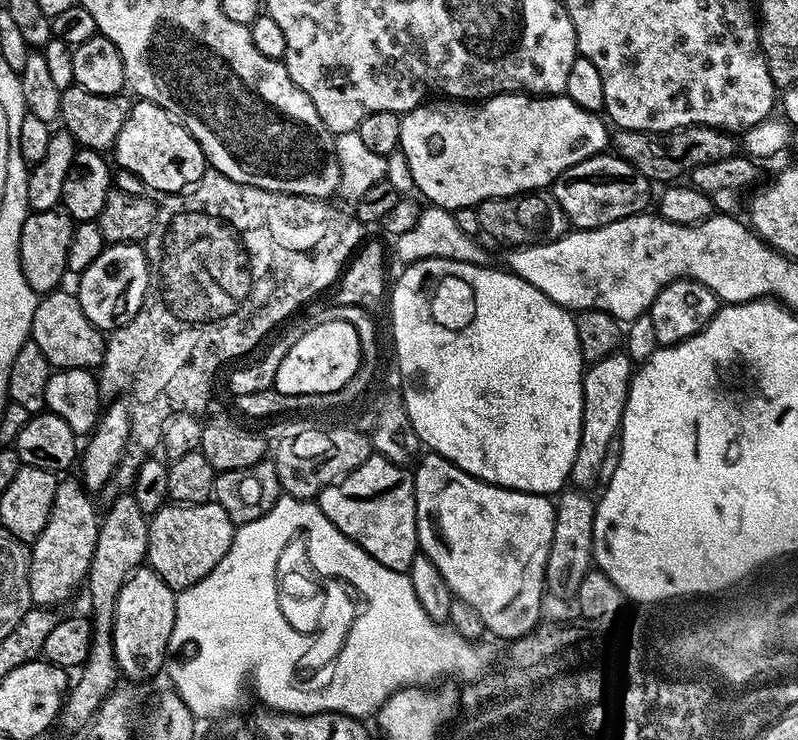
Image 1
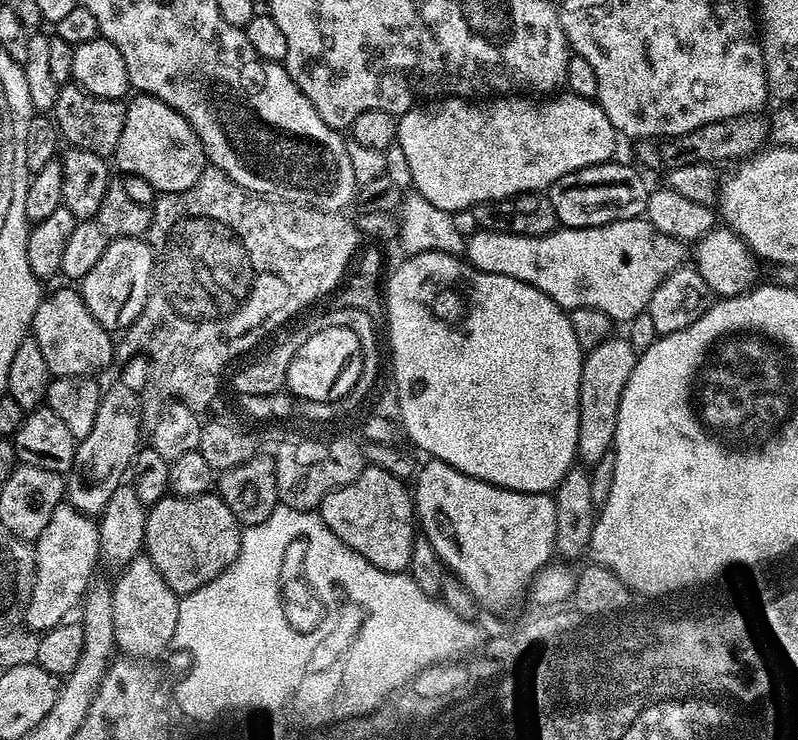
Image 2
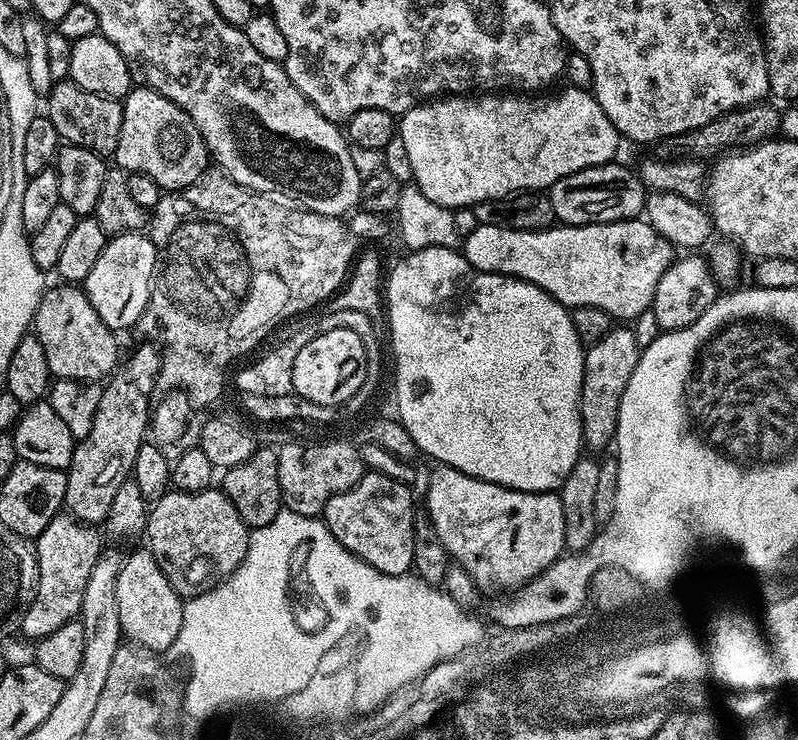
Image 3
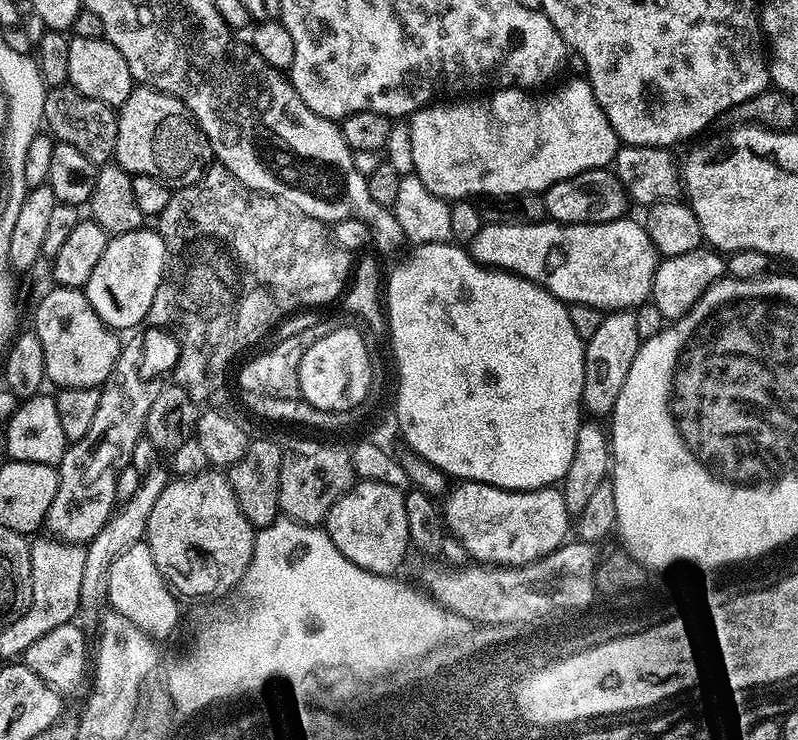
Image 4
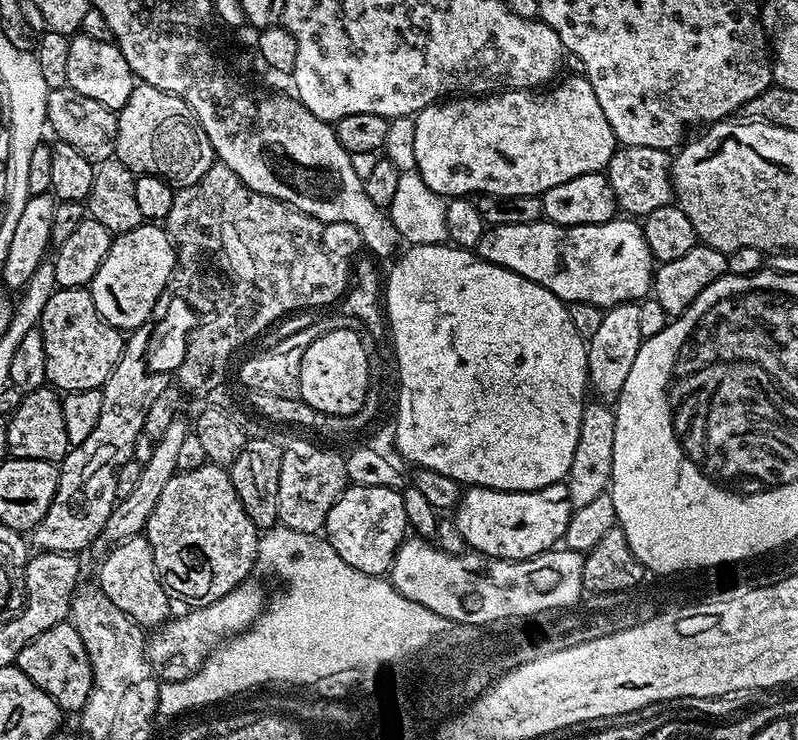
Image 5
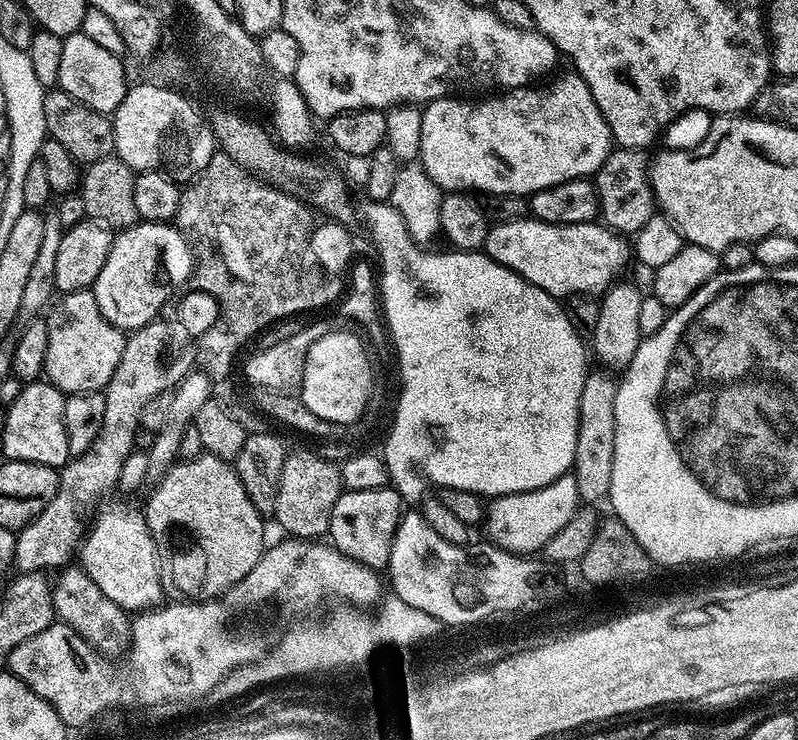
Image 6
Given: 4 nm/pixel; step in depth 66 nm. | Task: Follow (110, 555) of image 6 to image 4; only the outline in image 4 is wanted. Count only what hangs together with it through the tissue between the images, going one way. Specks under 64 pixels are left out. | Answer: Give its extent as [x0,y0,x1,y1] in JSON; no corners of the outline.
[108,543,180,636]

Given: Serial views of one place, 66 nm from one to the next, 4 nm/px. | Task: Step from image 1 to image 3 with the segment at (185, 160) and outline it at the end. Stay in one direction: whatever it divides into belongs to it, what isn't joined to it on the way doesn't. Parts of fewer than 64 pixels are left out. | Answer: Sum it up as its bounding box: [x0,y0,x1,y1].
[115,86,210,190]

